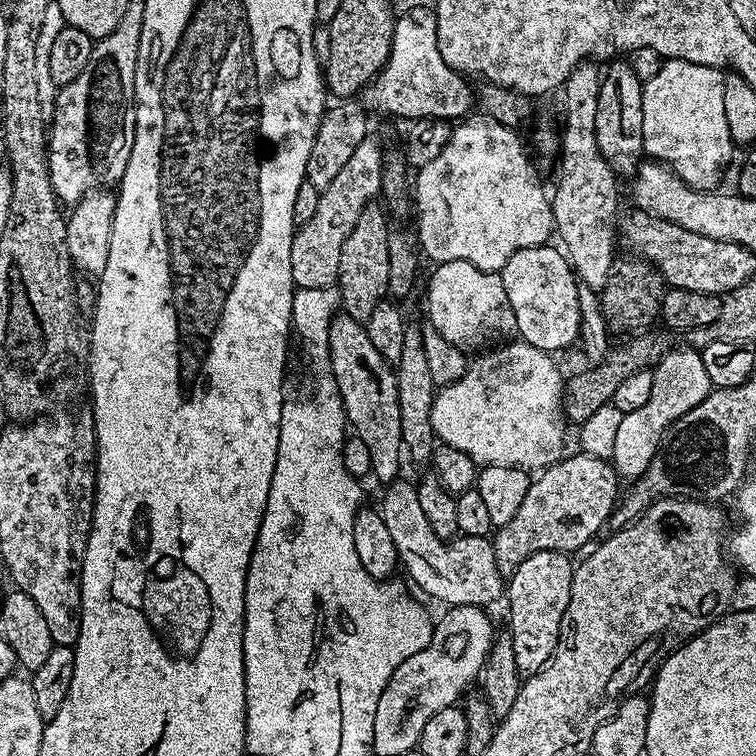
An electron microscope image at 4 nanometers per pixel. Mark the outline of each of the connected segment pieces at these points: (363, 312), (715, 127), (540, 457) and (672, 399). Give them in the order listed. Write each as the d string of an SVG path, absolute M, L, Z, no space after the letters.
M370 202L358 214L358 222L354 222L354 230L350 230L350 238L342 242L342 258L338 262L338 291L343 315L366 322L370 314L389 295L390 282L390 216L379 203Z
M665 59L661 64L664 65L649 80L647 77L643 81L644 151L653 161L671 168L682 183L697 190L715 189L734 151L722 106L725 73L685 60Z
M505 342L473 359L458 382L445 384L432 397L429 420L433 437L466 454L477 466L514 466L525 470L543 470L557 464L565 455L564 394L566 380L553 357L541 348L523 342Z
M690 346L683 347L665 351L652 370L654 381L649 401L641 409L624 413L622 422L619 423L610 463L621 481L635 482L639 479L660 449L668 427L678 422L678 418L689 413L694 406L698 406L699 402L704 401L714 387L709 380L709 374L706 373L700 352Z

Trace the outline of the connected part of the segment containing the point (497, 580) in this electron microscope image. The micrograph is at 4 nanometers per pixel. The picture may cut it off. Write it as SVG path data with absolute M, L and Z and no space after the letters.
M397 478L383 491L384 501L378 504L378 511L386 522L386 530L390 530L390 538L394 538L394 546L398 546L403 571L408 571L407 579L413 585L416 583L426 595L441 600L444 606L489 606L499 596L501 599L506 580L496 568L491 539L461 534L454 540L439 540L434 530L430 530L430 522L426 522L426 513L411 483Z

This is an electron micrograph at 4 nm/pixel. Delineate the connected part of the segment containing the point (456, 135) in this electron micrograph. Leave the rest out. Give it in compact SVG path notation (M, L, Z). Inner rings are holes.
M472 114L452 129L450 142L431 162L426 162L414 176L415 231L423 255L436 264L470 262L478 270L503 273L506 262L518 250L537 248L554 236L552 201L544 193L540 176L532 169L532 160L513 129L502 126L495 116Z

